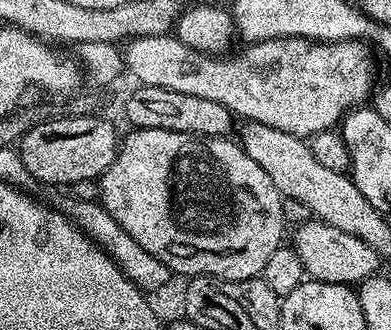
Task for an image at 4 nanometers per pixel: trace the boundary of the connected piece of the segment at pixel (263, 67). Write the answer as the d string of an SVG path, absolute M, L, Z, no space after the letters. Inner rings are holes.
M168 33L128 39L121 52L124 68L129 73L131 70L136 84L206 97L225 105L232 116L240 115L240 120L273 125L281 133L300 137L332 130L348 111L372 94L371 59L367 47L354 39L315 42L278 38L252 42L243 48L243 55L220 57L193 49Z

